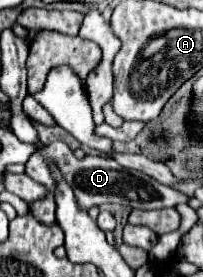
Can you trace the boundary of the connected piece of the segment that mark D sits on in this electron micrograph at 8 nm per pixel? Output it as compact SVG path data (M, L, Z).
M51 141L49 145L45 145L43 149L35 151L29 161L25 163L25 173L41 183L45 189L47 189L47 195L43 199L37 199L37 201L31 201L29 205L29 211L31 215L45 223L45 225L53 225L57 223L57 217L55 217L55 179L51 175L51 169L47 163L55 163L59 173L63 175L63 179L67 181L67 185L71 185L73 193L75 193L75 199L77 199L77 205L81 207L81 211L89 211L91 207L95 205L103 205L103 203L117 203L117 205L129 205L133 209L161 209L161 207L175 207L177 203L187 203L187 197L179 191L175 191L173 187L169 185L163 185L159 181L155 181L153 177L141 173L141 171L135 171L135 169L127 169L127 167L121 167L113 157L109 155L87 155L83 159L77 159L73 155L73 151L63 143L63 141Z

